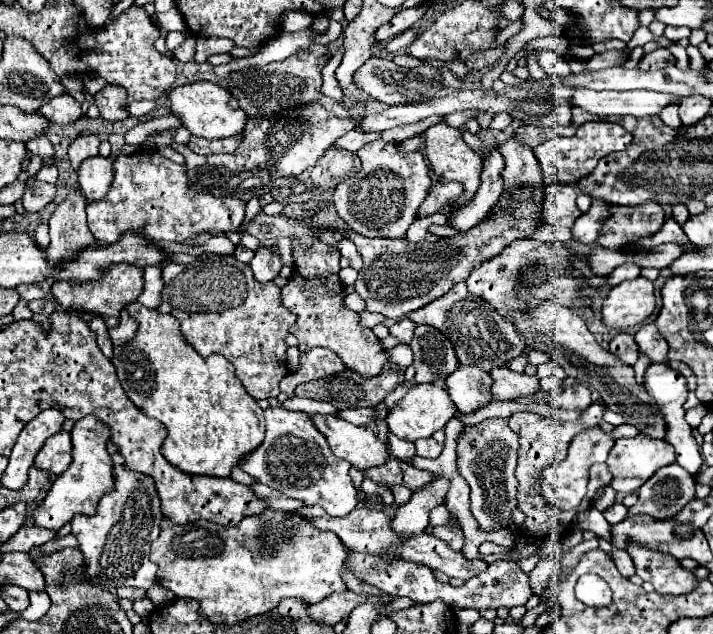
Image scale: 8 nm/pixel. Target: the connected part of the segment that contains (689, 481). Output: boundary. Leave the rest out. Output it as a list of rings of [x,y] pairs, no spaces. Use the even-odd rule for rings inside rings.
[[[678,462],[658,470],[638,490],[638,502],[630,514],[650,514],[654,518],[676,516],[690,500],[694,500],[694,478]]]

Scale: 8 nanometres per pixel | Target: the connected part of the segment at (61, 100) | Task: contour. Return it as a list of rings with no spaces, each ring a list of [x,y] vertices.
[[[62,94],[50,100],[48,104],[44,104],[40,108],[40,114],[46,116],[50,122],[70,124],[82,116],[82,108],[80,108],[80,102],[74,100],[70,94]]]

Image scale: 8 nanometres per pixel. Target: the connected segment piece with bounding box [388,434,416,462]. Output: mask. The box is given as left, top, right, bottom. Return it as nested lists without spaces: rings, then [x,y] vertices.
[[[388,434],[388,438],[390,438],[390,446],[392,446],[390,450],[392,450],[392,454],[394,454],[396,458],[400,458],[400,460],[404,460],[404,462],[410,462],[410,458],[416,456],[416,448],[414,448],[412,442],[398,440],[394,434]]]

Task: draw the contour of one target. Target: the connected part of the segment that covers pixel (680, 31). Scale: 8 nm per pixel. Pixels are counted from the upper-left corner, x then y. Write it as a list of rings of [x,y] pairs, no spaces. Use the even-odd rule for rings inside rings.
[[[666,26],[664,36],[666,36],[668,40],[672,40],[672,42],[678,42],[678,40],[690,36],[690,28],[674,28],[674,26]]]

